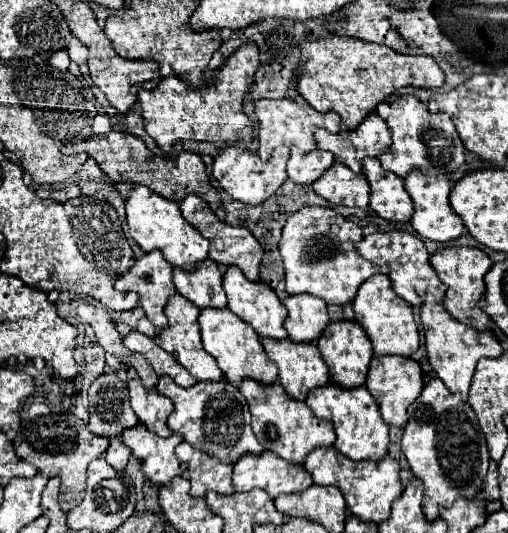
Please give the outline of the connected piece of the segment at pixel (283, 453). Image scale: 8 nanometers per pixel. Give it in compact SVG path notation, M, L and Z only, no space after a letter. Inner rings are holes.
M244 379L238 385L240 393L246 397L252 413L252 429L256 439L264 445L264 449L274 451L286 461L292 463L304 463L306 455L314 451L316 447L330 447L334 445L334 425L330 421L318 419L308 405L302 401L296 401L284 393L284 387L280 383L264 385L254 379Z

